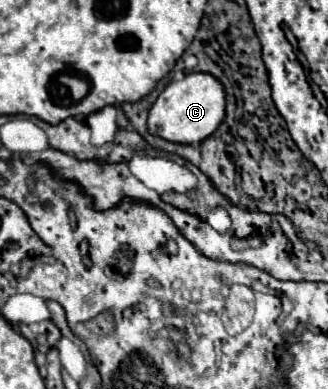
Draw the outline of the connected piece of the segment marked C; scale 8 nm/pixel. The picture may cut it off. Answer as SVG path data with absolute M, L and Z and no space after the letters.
M187 73L179 81L171 81L161 95L157 97L155 105L149 111L149 131L173 143L201 143L207 139L225 117L225 87L217 77L211 73Z

